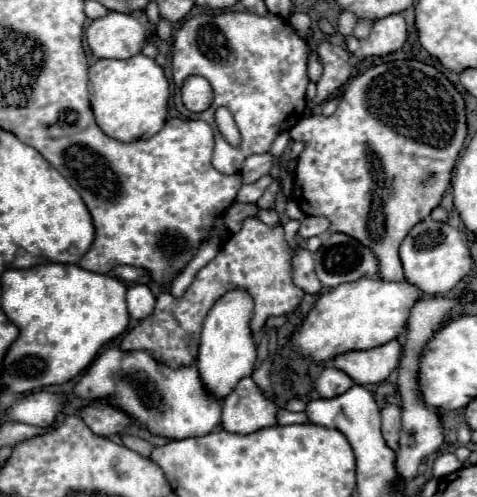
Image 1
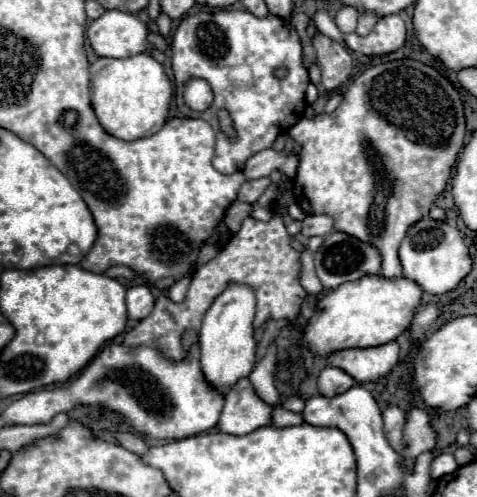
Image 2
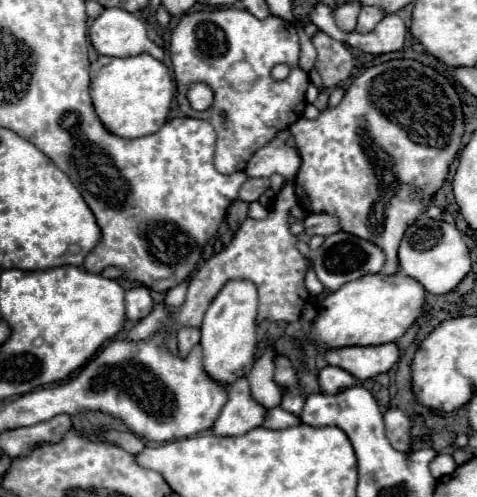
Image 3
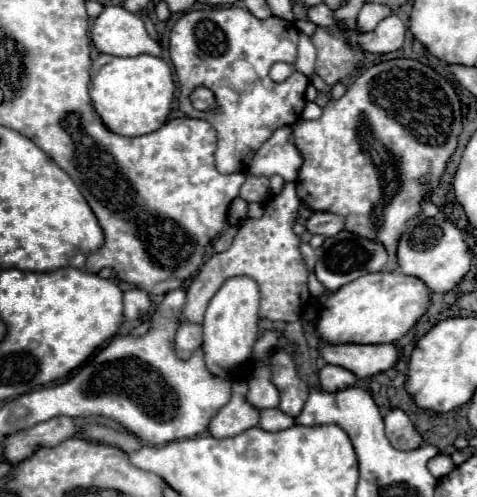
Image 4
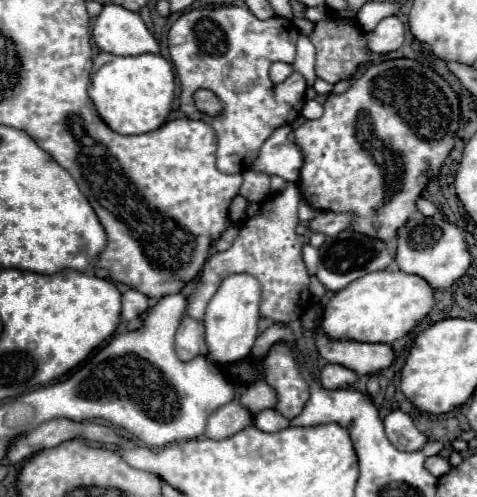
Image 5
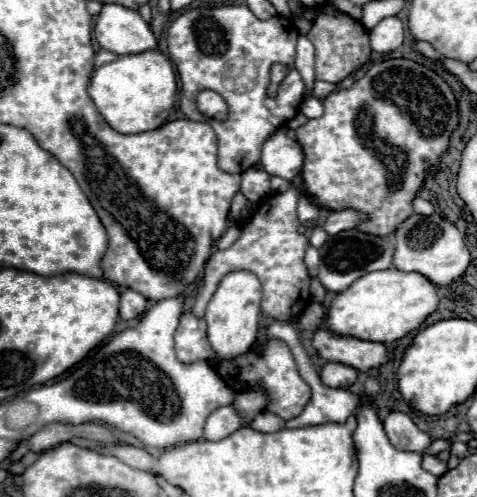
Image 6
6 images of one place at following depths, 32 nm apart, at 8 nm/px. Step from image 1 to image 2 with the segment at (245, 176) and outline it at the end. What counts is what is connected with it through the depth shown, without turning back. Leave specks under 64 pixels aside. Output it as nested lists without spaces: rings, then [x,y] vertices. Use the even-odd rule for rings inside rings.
[[[272,148],[258,152],[254,156],[250,156],[244,164],[244,176],[246,180],[258,180],[262,176],[270,176],[272,170],[280,170],[284,174],[288,174],[290,178],[294,178],[298,168],[298,156],[294,154],[286,154],[286,152],[276,152]]]

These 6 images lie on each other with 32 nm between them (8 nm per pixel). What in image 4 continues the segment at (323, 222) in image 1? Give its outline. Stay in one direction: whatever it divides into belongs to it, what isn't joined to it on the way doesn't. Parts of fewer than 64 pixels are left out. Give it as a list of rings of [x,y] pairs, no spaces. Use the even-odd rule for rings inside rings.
[[[314,212],[306,220],[306,230],[310,234],[322,234],[322,236],[334,236],[344,228],[344,220],[330,212]]]

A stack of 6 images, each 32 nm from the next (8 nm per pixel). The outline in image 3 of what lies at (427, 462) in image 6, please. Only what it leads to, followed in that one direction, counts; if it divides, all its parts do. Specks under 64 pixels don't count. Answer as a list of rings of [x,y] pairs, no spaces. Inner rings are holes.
[[[438,454],[434,460],[432,460],[432,464],[430,464],[430,472],[432,472],[432,476],[438,480],[438,478],[442,478],[442,476],[448,476],[448,474],[452,474],[454,470],[456,470],[456,462],[454,462],[454,458],[450,456],[450,454]]]

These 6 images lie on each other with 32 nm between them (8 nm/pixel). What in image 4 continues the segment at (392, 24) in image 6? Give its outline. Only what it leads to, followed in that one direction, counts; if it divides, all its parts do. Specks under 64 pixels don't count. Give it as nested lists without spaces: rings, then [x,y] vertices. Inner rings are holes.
[[[390,14],[372,32],[354,34],[354,42],[362,46],[364,52],[386,54],[400,50],[404,44],[404,36],[406,36],[404,22],[396,14]]]

